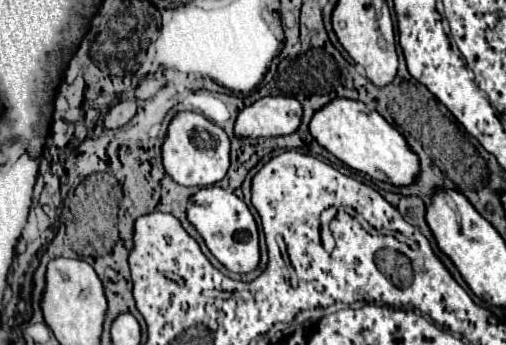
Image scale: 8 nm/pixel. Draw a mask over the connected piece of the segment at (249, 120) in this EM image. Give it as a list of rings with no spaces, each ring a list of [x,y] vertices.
[[[268,95],[238,113],[234,135],[238,139],[290,135],[298,129],[300,115],[302,105],[296,99],[284,95]]]

